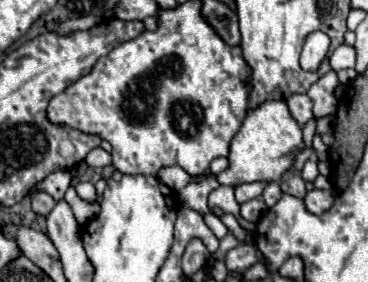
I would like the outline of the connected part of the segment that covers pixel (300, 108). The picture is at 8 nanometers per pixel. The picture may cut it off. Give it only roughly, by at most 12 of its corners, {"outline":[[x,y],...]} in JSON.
{"outline":[[308,95],[286,99],[292,117],[304,125],[312,117]]}

